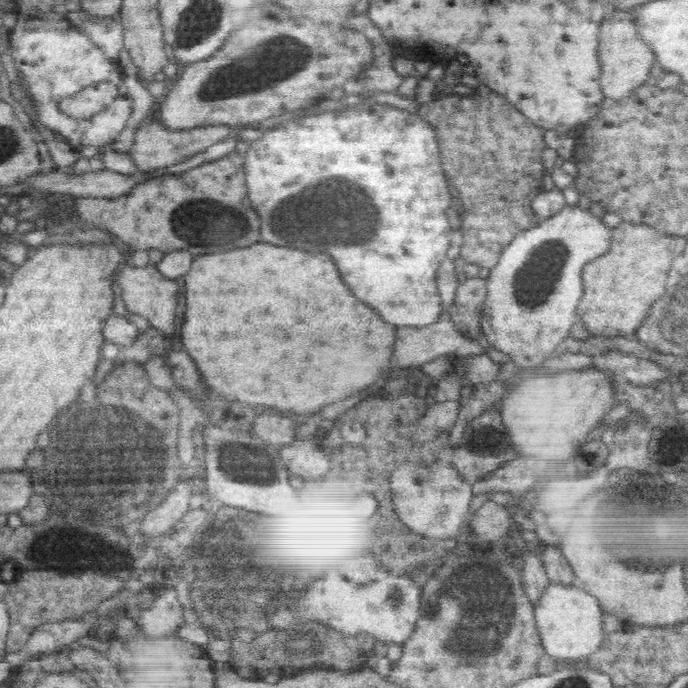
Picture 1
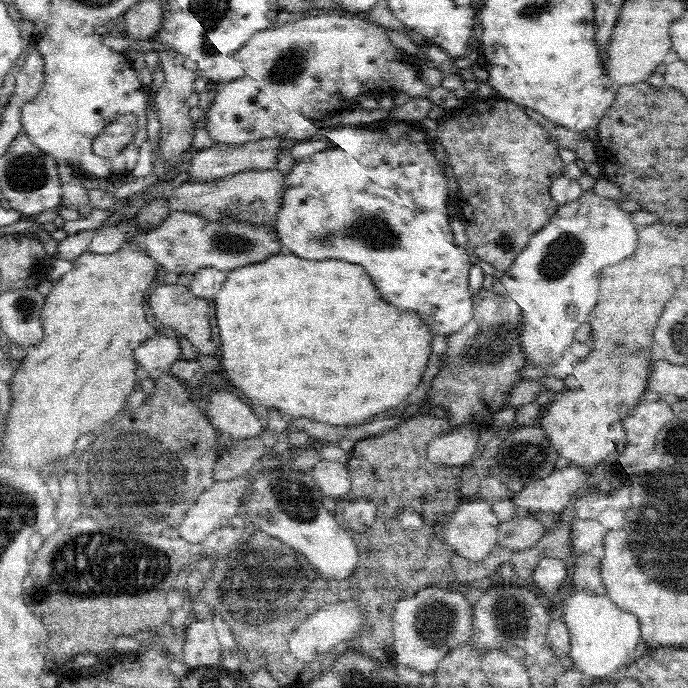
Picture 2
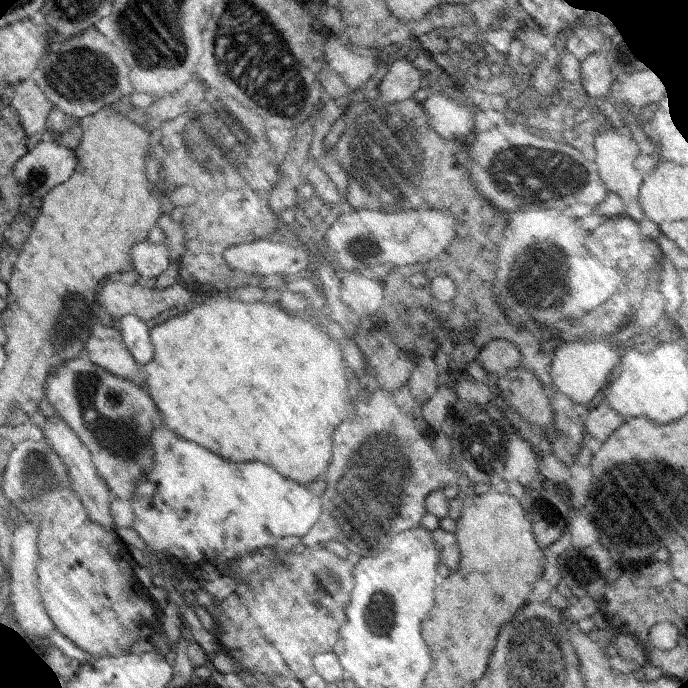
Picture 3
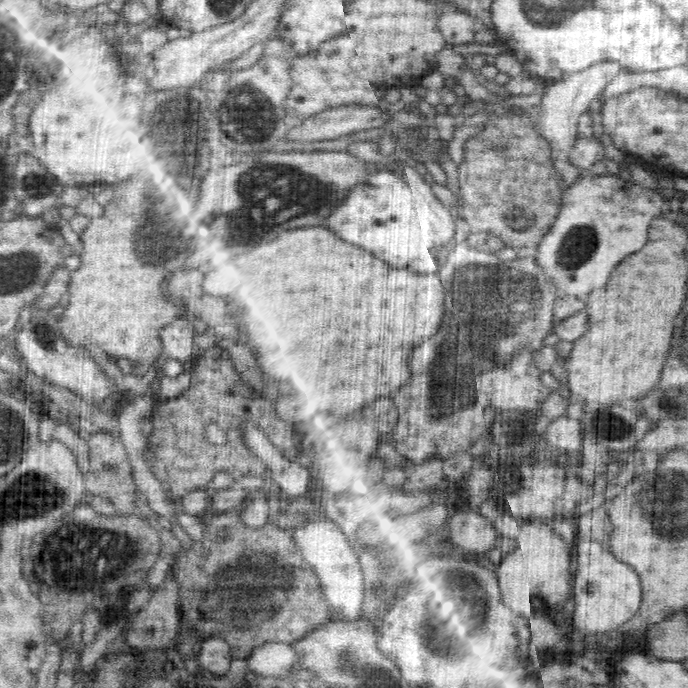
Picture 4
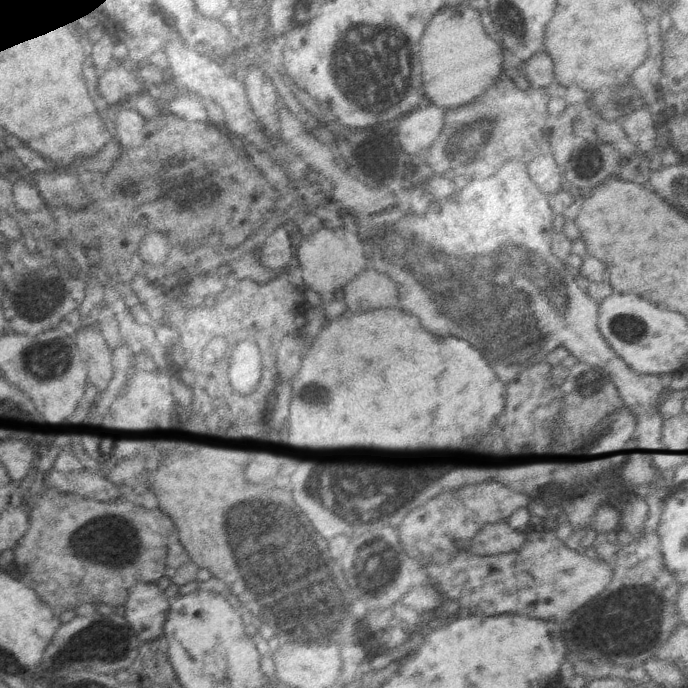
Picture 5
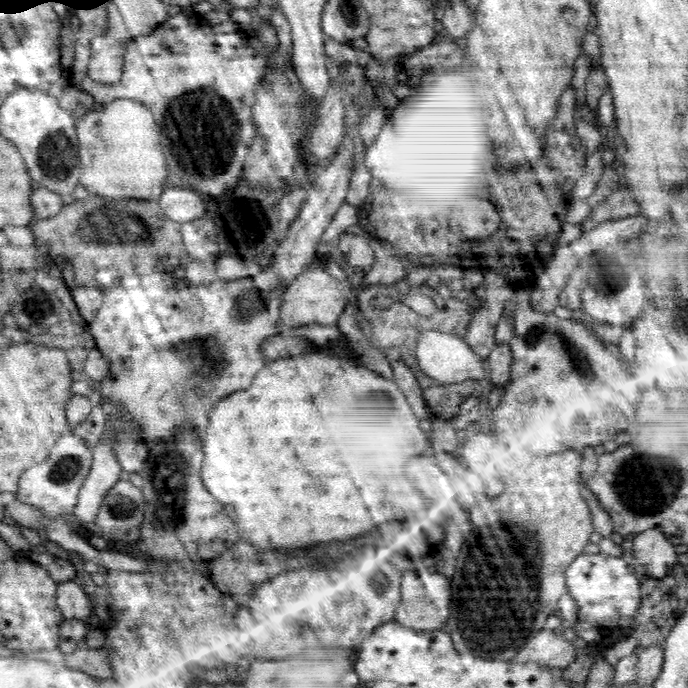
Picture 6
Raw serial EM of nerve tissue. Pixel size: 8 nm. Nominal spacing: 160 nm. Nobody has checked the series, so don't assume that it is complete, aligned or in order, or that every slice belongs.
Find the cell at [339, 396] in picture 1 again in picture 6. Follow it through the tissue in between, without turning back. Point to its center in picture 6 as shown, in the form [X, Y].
[315, 449]

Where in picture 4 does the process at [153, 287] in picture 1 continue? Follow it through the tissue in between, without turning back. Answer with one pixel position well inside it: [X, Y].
[186, 285]

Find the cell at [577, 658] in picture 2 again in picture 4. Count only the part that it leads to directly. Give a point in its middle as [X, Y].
[606, 593]

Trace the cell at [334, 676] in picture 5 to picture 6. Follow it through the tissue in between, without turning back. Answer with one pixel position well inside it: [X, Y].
[553, 650]

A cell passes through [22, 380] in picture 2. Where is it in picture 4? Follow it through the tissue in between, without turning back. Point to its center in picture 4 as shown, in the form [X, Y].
[158, 219]

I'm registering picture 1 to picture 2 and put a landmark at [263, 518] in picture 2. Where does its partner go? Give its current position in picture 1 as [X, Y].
[237, 493]

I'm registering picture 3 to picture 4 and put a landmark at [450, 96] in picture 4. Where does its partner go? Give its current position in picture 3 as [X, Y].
[190, 626]

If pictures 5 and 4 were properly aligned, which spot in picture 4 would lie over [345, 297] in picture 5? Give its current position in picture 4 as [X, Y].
[344, 414]

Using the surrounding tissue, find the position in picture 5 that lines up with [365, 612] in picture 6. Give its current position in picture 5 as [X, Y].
[434, 547]

